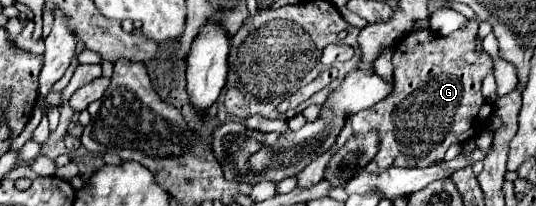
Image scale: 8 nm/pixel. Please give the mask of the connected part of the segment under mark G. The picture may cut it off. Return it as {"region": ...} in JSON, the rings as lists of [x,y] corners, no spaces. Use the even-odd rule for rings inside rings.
{"region":[[[468,21],[466,29],[454,31],[454,33],[448,35],[448,37],[440,37],[440,35],[436,35],[434,31],[412,31],[410,35],[406,35],[406,37],[396,45],[394,55],[392,55],[392,63],[394,63],[394,91],[386,97],[386,101],[378,103],[378,105],[374,105],[374,107],[370,107],[370,109],[366,109],[366,111],[360,111],[360,113],[354,115],[354,119],[352,119],[354,133],[366,133],[368,129],[376,129],[376,131],[380,133],[380,157],[376,157],[376,159],[370,163],[372,173],[376,173],[376,171],[386,171],[386,169],[392,167],[392,165],[398,165],[398,167],[430,167],[430,165],[434,165],[434,163],[438,163],[438,161],[444,159],[444,153],[448,151],[450,145],[454,145],[454,143],[464,143],[464,141],[472,139],[476,133],[480,133],[480,131],[484,129],[486,121],[488,121],[490,115],[492,115],[492,105],[490,105],[488,99],[484,99],[484,95],[482,95],[480,89],[482,89],[482,79],[492,71],[494,63],[492,63],[492,59],[490,59],[488,53],[482,53],[482,55],[476,53],[476,45],[474,45],[474,35],[476,35],[476,33],[478,33],[478,23],[476,23],[476,21]]]}

